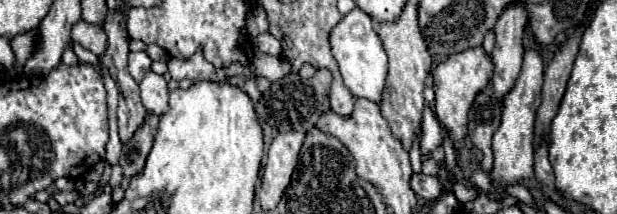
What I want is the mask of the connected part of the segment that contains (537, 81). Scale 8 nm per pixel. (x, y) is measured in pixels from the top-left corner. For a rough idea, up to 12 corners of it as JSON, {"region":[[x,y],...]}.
{"region":[[524,51],[494,133],[498,185],[534,173],[544,61]]}

